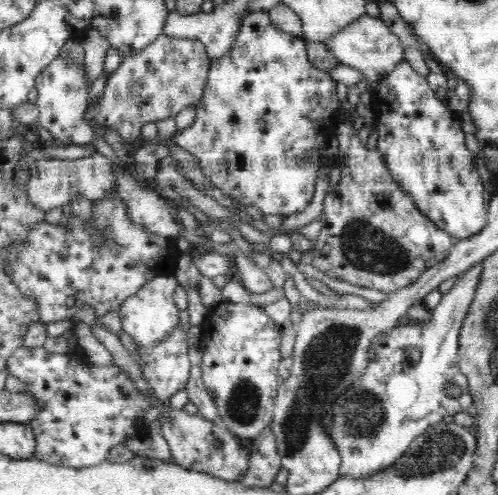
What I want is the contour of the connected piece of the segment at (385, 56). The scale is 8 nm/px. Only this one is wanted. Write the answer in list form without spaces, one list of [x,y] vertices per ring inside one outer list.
[[[365,14],[348,25],[323,44],[334,53],[340,64],[352,66],[363,72],[363,76],[368,78],[367,90],[372,94],[374,89],[381,86],[382,78],[405,60],[404,46],[380,17]]]

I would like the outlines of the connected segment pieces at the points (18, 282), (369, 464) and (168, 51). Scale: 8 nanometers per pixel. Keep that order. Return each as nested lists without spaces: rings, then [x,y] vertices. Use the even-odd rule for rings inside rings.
[[[118,193],[101,201],[92,201],[93,224],[98,229],[89,234],[81,231],[78,217],[63,215],[60,224],[47,221],[35,224],[21,243],[14,243],[5,252],[7,276],[19,291],[35,302],[39,321],[44,324],[73,320],[81,306],[90,306],[95,316],[115,310],[136,294],[145,282],[158,276],[175,274],[182,252],[174,238],[152,233],[134,223],[126,212],[126,203]]]
[[[478,262],[455,280],[454,286],[443,294],[438,306],[431,310],[432,318],[428,322],[413,322],[408,325],[398,325],[389,331],[380,333],[373,338],[369,355],[371,361],[365,366],[364,374],[356,380],[348,390],[328,410],[322,418],[322,427],[332,436],[332,443],[340,453],[339,476],[352,478],[368,478],[373,473],[382,472],[388,466],[399,461],[407,452],[412,442],[426,432],[432,425],[441,422],[445,416],[467,412],[473,405],[469,394],[469,383],[459,367],[459,336],[460,329],[471,305],[476,285],[482,274],[482,263]],[[456,384],[461,389],[460,397],[450,398],[444,393],[444,386]]]
[[[161,35],[139,53],[123,57],[120,66],[108,75],[100,97],[86,109],[85,121],[92,127],[118,132],[127,143],[137,141],[142,138],[144,124],[175,117],[182,109],[199,105],[210,67],[211,58],[196,39]]]

